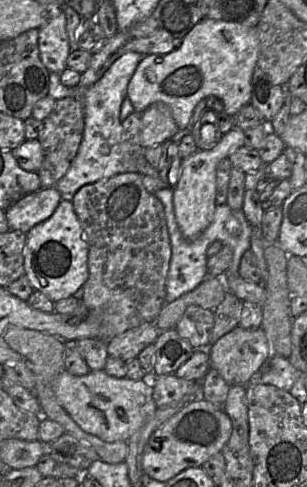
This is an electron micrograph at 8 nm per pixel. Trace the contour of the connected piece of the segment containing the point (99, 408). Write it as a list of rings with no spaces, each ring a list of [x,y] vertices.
[[[64,370],[56,380],[55,394],[82,430],[106,442],[128,441],[153,418],[158,408],[153,400],[151,381],[117,378],[104,370],[90,370],[83,376],[75,376]]]

